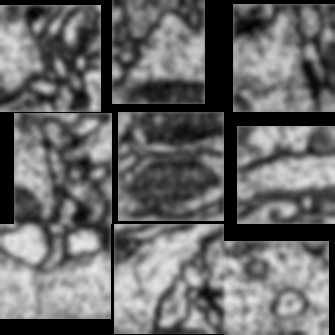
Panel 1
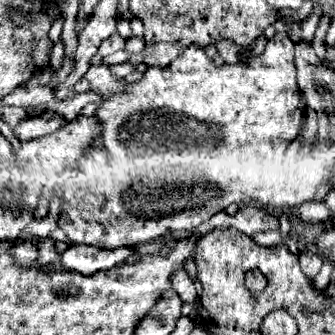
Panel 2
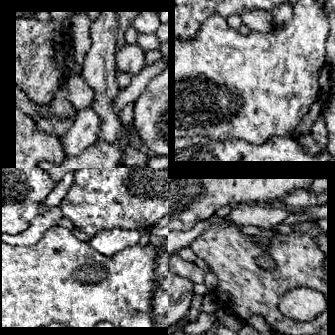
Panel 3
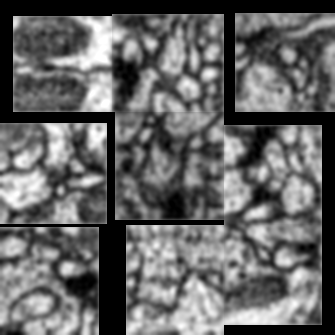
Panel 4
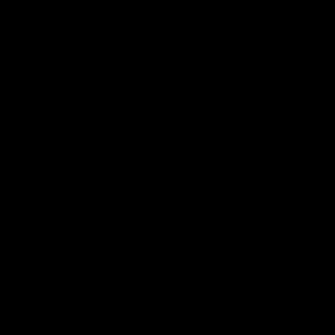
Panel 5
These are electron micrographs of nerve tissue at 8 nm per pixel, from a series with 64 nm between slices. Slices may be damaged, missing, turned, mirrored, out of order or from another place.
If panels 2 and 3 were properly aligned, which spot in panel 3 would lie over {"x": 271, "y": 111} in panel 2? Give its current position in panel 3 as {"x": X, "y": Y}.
{"x": 300, "y": 83}

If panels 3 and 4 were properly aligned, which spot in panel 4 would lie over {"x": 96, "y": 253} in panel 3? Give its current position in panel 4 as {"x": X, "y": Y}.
{"x": 272, "y": 266}

